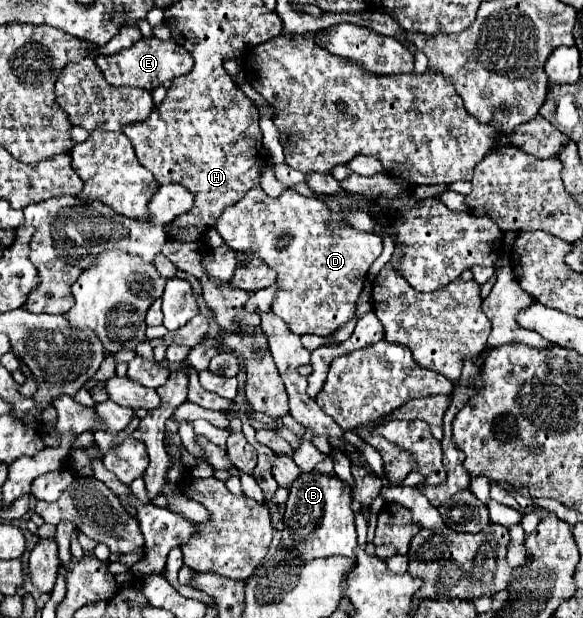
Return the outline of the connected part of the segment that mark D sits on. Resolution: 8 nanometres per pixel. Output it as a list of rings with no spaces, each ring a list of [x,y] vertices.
[[[255,187],[239,203],[225,209],[215,225],[215,229],[221,233],[221,237],[233,251],[255,253],[271,269],[277,271],[279,275],[277,283],[281,287],[277,291],[271,309],[297,335],[311,333],[325,337],[331,335],[343,323],[347,323],[355,315],[355,301],[365,285],[367,269],[383,251],[383,241],[379,235],[357,231],[353,227],[343,227],[331,233],[327,229],[327,223],[329,223],[329,209],[325,201],[315,197],[305,197],[295,191],[285,191],[279,199],[271,199],[265,195],[261,187]]]

